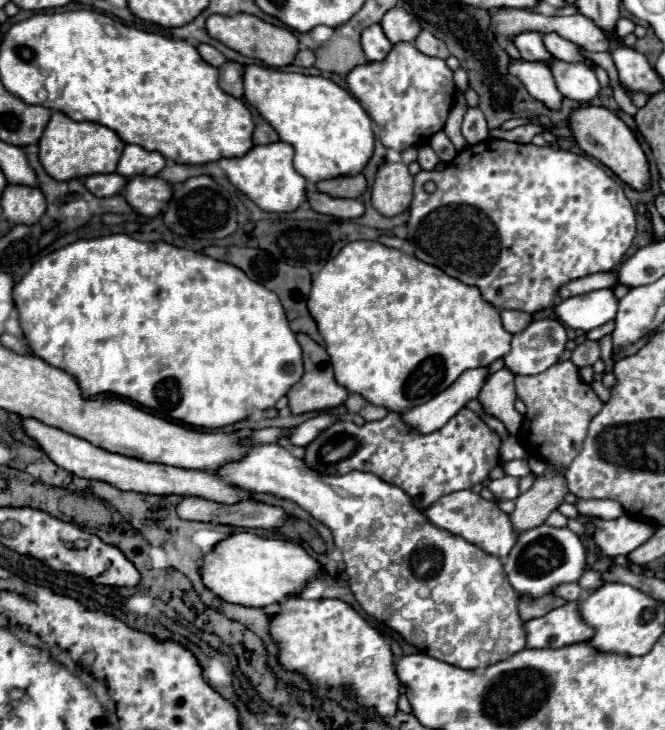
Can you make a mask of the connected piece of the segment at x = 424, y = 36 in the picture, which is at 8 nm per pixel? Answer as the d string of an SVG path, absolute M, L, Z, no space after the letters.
M422 30L422 32L420 32L420 36L416 38L414 46L416 46L422 54L426 54L426 56L434 56L434 58L442 58L442 60L446 60L446 58L450 56L450 52L448 52L448 48L444 46L444 42L438 40L434 34L430 34L428 30Z

